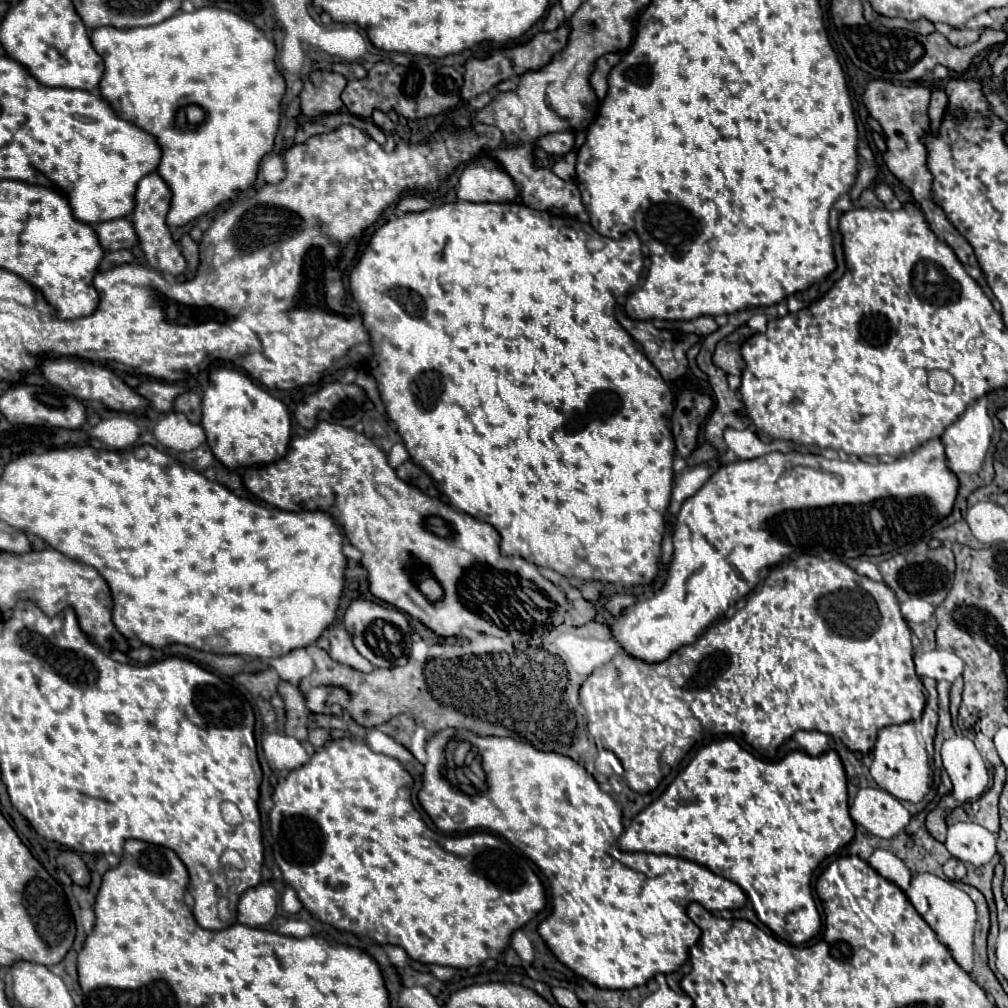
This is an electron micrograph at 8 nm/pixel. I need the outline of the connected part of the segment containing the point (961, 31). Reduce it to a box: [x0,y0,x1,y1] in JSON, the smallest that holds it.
[947,28,983,46]

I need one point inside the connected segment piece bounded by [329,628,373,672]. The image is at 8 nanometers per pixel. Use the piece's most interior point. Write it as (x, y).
(341, 649)

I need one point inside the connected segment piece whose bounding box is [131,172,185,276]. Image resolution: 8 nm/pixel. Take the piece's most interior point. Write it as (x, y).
(152, 198)

